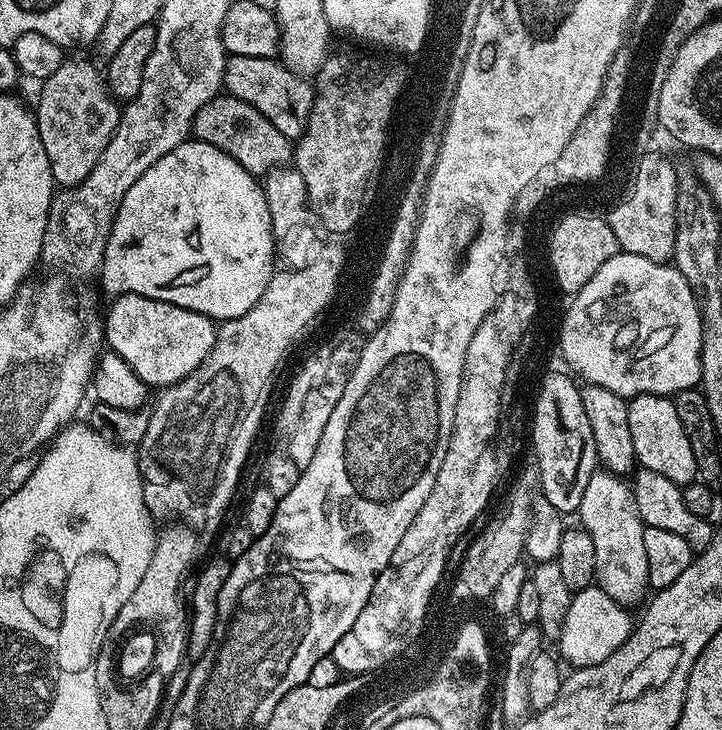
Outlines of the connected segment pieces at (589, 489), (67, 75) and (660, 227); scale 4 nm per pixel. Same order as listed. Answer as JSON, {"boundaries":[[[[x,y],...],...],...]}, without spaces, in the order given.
{"boundaries":[[[[597,470],[586,482],[586,494],[578,509],[579,523],[594,538],[595,583],[616,604],[633,606],[649,595],[646,545],[642,542],[645,525],[634,502],[631,483],[607,470]]],[[[65,59],[39,88],[34,115],[42,146],[46,146],[46,158],[50,158],[53,181],[61,189],[74,188],[94,170],[102,150],[106,150],[120,121],[121,109],[109,92],[101,69],[99,72],[84,60]]],[[[659,151],[644,159],[644,163],[640,165],[639,185],[635,195],[607,217],[610,230],[614,230],[617,245],[623,251],[650,258],[659,264],[672,260],[676,233],[676,203],[680,194],[677,173],[677,166],[672,165]]]]}

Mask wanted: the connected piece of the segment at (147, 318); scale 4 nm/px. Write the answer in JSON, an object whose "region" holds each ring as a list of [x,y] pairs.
{"region":[[[138,294],[115,297],[111,304],[112,309],[106,312],[106,319],[103,321],[107,347],[117,352],[128,363],[130,370],[153,389],[163,390],[170,384],[185,380],[207,358],[216,341],[217,325],[212,319],[192,310],[186,310],[182,306],[174,306],[170,302],[162,302]]]}

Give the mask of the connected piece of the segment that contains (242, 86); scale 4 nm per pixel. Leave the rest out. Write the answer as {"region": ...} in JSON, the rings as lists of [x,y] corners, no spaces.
{"region":[[[228,56],[224,61],[222,88],[227,95],[238,98],[258,110],[277,130],[295,142],[304,133],[308,114],[312,109],[314,88],[307,79],[301,78],[284,67],[279,59],[263,56]]]}

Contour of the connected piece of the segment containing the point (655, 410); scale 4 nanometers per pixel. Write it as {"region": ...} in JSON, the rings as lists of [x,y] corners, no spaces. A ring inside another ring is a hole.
{"region":[[[658,394],[634,396],[628,400],[628,413],[637,465],[654,470],[654,474],[662,474],[662,478],[670,478],[670,482],[681,486],[693,483],[698,476],[697,452],[690,450],[690,438],[686,438],[686,430],[682,430],[675,399]]]}

